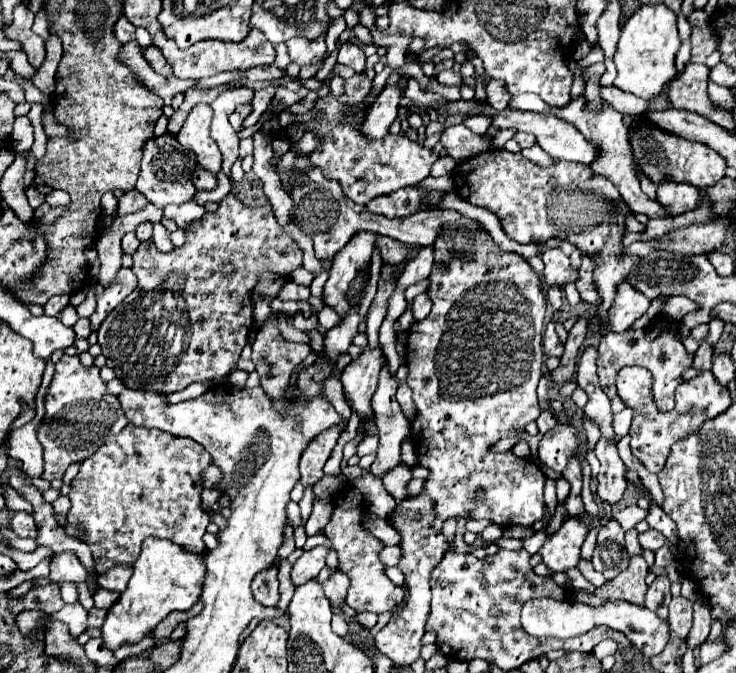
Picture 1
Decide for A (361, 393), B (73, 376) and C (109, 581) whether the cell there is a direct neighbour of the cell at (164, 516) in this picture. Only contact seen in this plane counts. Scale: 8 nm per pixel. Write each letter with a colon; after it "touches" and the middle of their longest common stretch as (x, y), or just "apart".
A: apart
B: touches (106, 440)
C: touches (113, 567)

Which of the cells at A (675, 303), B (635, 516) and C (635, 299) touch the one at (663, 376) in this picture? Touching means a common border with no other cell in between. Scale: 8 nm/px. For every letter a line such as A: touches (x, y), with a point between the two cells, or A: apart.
A: touches (673, 321)
B: apart
C: touches (615, 332)

